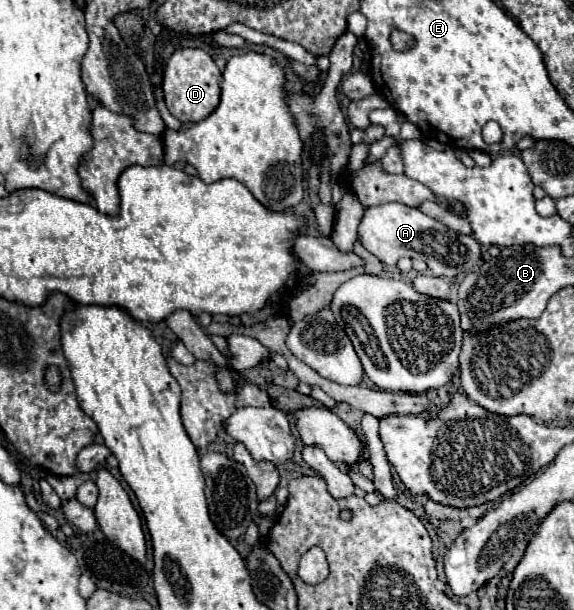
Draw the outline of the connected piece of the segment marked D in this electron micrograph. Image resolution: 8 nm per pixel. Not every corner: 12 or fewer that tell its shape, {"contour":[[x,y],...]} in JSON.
{"contour":[[176,49],[164,99],[180,123],[220,103],[222,73],[202,49]]}

